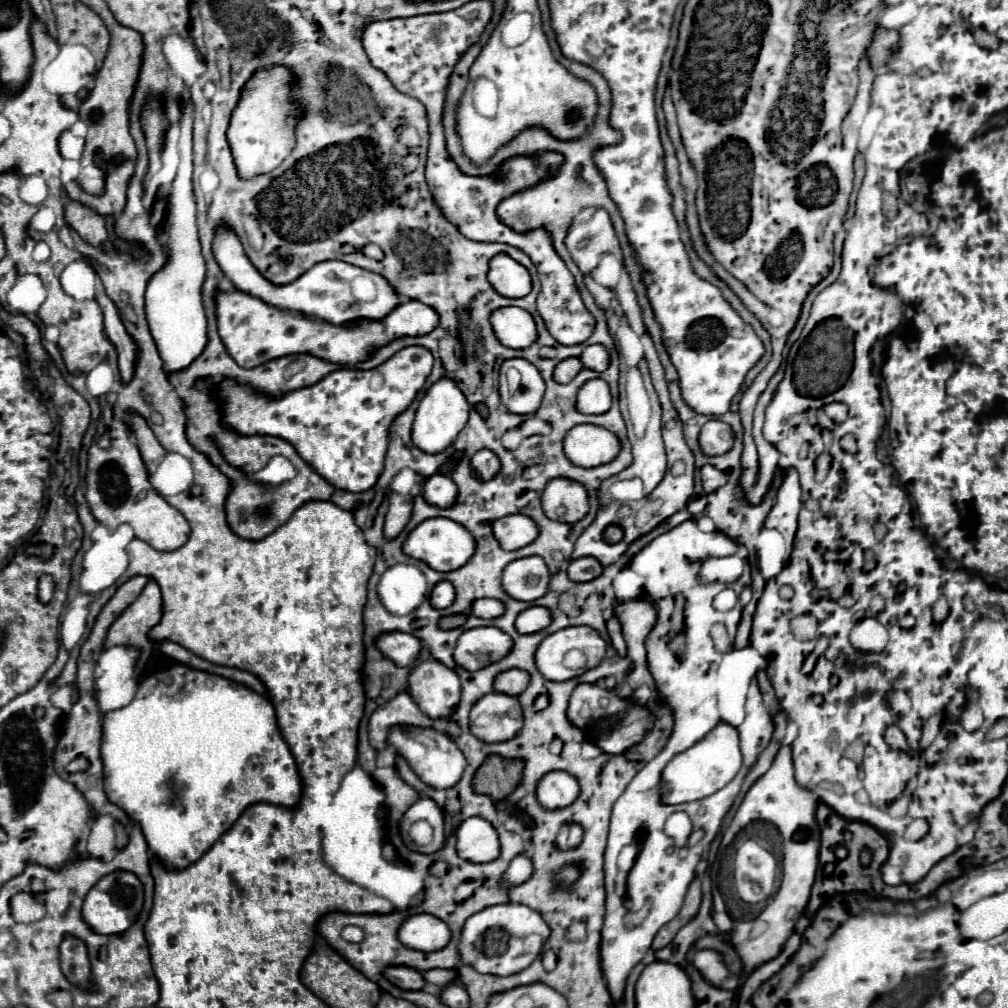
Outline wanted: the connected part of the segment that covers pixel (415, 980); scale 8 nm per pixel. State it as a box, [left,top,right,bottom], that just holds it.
[383,965,425,989]

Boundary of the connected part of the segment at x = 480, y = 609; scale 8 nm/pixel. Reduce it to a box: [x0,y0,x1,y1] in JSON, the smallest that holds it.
[471,599,505,619]

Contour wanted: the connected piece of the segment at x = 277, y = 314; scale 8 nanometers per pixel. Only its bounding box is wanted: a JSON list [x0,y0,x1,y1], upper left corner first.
[217,291,439,369]

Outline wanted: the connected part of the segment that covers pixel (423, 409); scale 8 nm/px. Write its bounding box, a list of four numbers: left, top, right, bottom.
[413,377,469,453]

